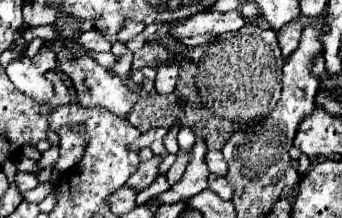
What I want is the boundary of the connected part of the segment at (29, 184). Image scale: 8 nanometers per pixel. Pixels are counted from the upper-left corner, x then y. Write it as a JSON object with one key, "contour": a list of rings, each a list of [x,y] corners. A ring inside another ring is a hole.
{"contour":[[[16,172],[16,186],[20,192],[26,192],[26,190],[32,190],[36,188],[40,182],[34,174],[26,174],[26,172]]]}

